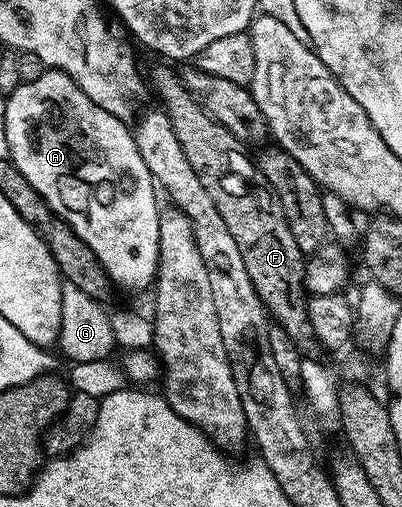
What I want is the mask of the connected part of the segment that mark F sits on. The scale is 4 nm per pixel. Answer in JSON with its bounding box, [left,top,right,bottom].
[148,64,320,354]

